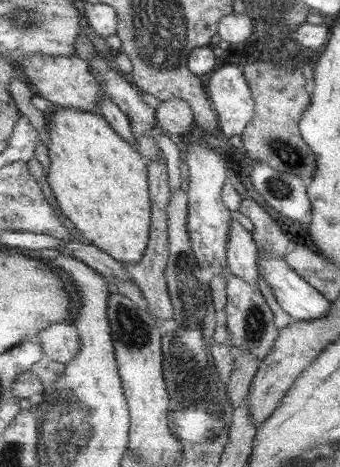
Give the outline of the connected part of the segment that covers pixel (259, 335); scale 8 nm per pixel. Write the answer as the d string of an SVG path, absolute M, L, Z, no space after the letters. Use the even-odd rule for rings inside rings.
M232 274L226 290L228 293L228 304L225 307L226 329L227 342L231 345L230 350L235 347L236 349L248 349L262 362L270 354L275 341L280 336L280 329L276 326L276 314L265 299L259 284L253 285Z

